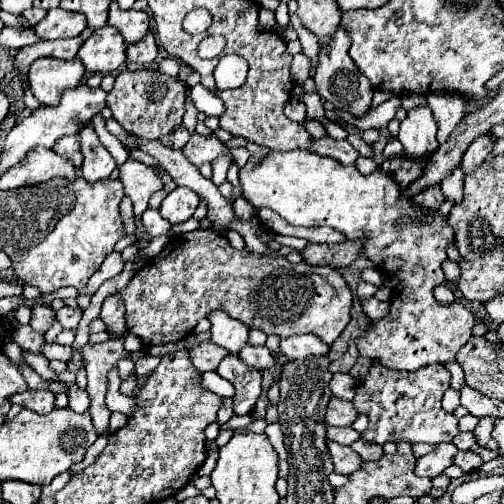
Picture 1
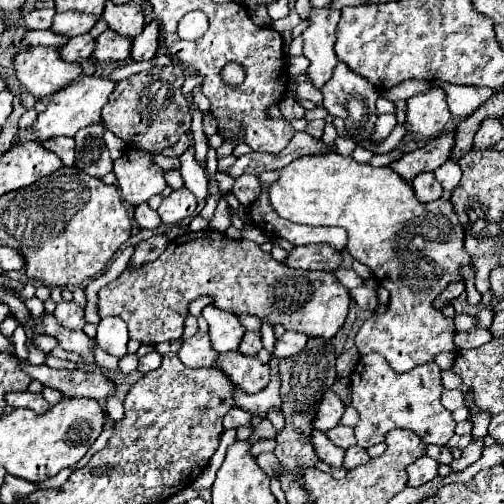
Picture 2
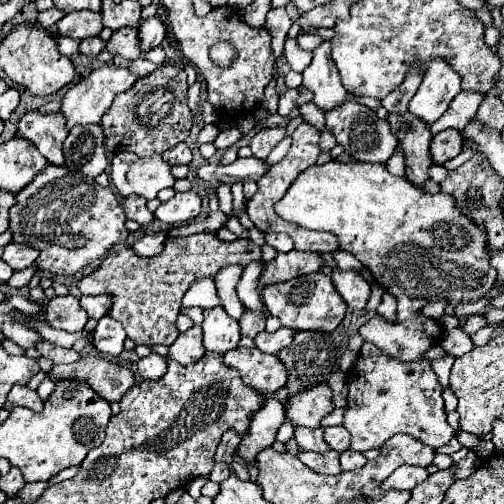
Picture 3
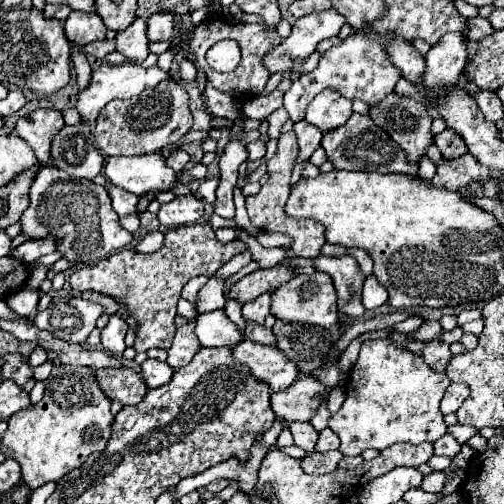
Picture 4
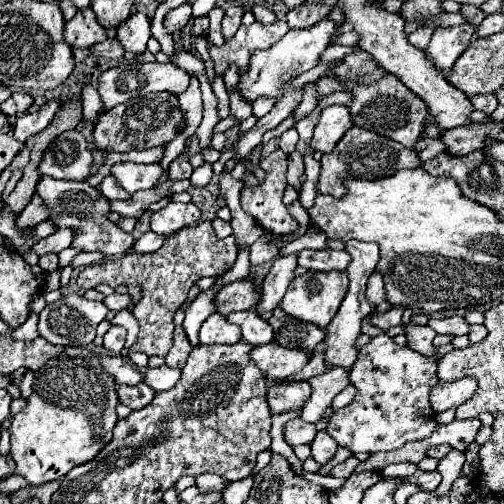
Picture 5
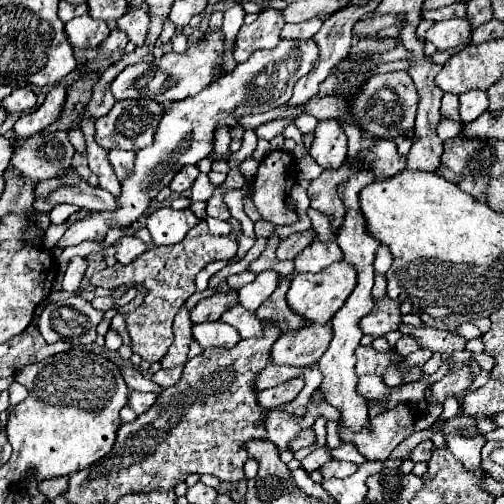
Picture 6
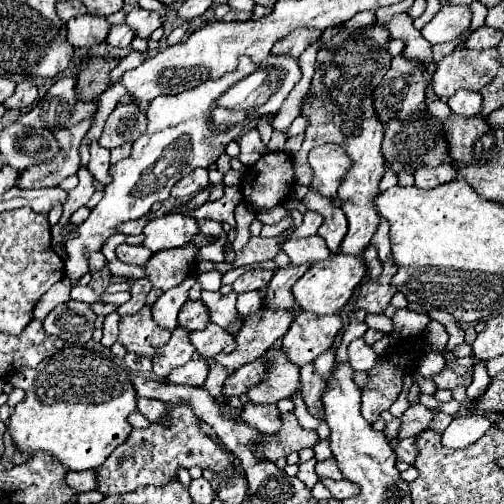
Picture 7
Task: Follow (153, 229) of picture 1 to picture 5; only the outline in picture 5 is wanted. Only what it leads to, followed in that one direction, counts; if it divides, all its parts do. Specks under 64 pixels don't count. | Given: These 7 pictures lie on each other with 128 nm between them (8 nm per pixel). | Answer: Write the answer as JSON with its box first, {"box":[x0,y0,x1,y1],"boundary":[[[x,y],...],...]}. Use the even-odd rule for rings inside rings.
{"box":[100,176,130,200],"boundary":[[[106,176],[100,184],[100,192],[108,198],[108,200],[128,200],[130,194],[124,192],[124,188],[120,188],[120,184],[114,180],[114,176]]]}

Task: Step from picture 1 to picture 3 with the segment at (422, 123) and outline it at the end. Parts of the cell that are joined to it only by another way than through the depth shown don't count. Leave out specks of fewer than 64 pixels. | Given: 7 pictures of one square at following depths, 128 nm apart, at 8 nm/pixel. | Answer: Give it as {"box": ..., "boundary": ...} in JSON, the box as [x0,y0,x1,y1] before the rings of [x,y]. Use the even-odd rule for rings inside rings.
{"box":[410,58,460,124],"boundary":[[[432,58],[426,64],[418,92],[410,100],[410,112],[426,124],[432,124],[448,110],[448,104],[460,90],[460,76],[448,60]]]}

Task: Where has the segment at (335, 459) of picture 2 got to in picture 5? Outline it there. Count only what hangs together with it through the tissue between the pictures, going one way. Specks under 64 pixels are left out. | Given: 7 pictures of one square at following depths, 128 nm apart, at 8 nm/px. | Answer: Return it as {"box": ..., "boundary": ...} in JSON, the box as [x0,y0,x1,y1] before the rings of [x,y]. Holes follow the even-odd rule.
{"box":[284,418,316,446],"boundary":[[[294,418],[284,426],[284,440],[288,442],[288,446],[310,444],[314,436],[316,436],[316,426],[304,422],[302,418]]]}

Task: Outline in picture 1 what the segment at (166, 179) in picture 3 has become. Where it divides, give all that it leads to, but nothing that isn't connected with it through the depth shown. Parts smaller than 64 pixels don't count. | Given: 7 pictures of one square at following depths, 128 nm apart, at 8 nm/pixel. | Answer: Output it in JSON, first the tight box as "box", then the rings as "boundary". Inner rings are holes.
{"box":[120,160,162,216],"boundary":[[[126,160],[120,170],[120,180],[124,184],[126,196],[132,200],[134,216],[142,216],[142,212],[148,208],[148,200],[156,190],[162,190],[162,178],[148,166],[144,166],[138,160]]]}

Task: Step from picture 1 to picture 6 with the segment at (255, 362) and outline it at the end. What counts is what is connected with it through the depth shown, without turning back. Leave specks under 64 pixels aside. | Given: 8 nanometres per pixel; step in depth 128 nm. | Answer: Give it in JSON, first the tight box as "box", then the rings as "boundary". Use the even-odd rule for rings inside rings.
{"box":[278,227,316,260],"boundary":[[[312,227],[290,235],[280,242],[278,260],[294,260],[296,252],[300,252],[300,248],[308,246],[314,240],[316,240],[316,231]]]}

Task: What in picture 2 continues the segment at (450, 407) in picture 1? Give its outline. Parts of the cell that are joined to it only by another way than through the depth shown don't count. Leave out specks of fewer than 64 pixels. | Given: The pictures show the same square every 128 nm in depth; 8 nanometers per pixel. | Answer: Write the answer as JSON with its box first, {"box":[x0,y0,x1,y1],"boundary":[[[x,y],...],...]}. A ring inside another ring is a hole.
{"box":[442,390,464,412],"boundary":[[[444,390],[442,392],[442,404],[452,412],[452,410],[464,406],[464,396],[460,390]]]}

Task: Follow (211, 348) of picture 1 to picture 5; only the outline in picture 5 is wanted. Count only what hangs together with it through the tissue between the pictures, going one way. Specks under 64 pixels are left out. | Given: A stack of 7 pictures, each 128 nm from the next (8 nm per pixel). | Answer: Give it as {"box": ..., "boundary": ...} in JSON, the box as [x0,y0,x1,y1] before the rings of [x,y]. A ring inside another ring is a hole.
{"box":[166,326,192,368],"boundary":[[[176,326],[176,330],[174,330],[174,344],[172,344],[172,348],[170,348],[168,356],[166,356],[166,366],[170,366],[170,368],[184,368],[190,350],[192,350],[192,346],[190,346],[182,326]]]}

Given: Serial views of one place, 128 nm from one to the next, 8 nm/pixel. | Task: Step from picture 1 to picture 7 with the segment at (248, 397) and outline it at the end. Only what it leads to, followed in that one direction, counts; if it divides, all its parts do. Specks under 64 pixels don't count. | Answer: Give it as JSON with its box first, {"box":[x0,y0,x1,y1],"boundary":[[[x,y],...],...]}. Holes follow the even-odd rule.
{"box":[282,312,342,366],"boundary":[[[310,312],[296,314],[290,332],[282,338],[284,352],[288,354],[288,360],[292,360],[296,366],[304,366],[314,362],[316,356],[332,348],[334,338],[342,330],[342,316],[330,314],[330,316],[316,316]]]}

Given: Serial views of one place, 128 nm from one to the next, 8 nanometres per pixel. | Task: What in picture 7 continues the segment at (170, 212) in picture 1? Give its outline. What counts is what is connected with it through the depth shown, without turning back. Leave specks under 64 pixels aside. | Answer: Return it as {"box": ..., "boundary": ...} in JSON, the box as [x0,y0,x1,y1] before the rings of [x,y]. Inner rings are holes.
{"box":[142,214,198,252],"boundary":[[[164,214],[150,218],[144,226],[144,242],[142,246],[150,248],[152,252],[180,248],[198,234],[198,224],[190,216],[182,214]]]}

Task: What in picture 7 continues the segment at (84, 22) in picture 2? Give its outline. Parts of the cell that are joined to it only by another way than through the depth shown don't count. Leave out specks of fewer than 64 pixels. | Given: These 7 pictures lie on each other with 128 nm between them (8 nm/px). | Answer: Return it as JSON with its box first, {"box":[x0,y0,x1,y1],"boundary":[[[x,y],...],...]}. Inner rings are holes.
{"box":[66,14,110,48],"boundary":[[[84,14],[84,16],[76,16],[70,18],[66,22],[68,26],[68,42],[74,48],[82,48],[82,46],[94,46],[106,40],[110,24],[106,22],[104,16],[94,16],[94,14]]]}

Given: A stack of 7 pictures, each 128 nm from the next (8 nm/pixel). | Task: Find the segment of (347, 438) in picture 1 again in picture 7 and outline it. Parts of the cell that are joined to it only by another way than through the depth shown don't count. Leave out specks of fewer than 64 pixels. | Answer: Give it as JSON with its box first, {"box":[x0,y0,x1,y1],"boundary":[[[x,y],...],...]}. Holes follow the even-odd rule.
{"box":[298,458,318,488],"boundary":[[[312,458],[312,460],[304,462],[304,464],[300,464],[300,470],[298,470],[298,478],[300,478],[308,488],[312,488],[312,486],[318,482],[318,476],[316,476],[316,472],[314,472],[314,466],[316,466],[316,460]]]}

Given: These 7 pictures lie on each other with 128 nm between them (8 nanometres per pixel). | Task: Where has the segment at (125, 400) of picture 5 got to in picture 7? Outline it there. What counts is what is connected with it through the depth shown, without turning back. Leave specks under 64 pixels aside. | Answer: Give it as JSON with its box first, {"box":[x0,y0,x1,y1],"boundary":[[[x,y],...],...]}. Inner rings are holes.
{"box":[138,398,166,424],"boundary":[[[138,398],[138,412],[144,414],[150,422],[160,422],[164,424],[164,416],[166,414],[166,404],[160,404],[156,400],[144,400],[144,398]]]}

